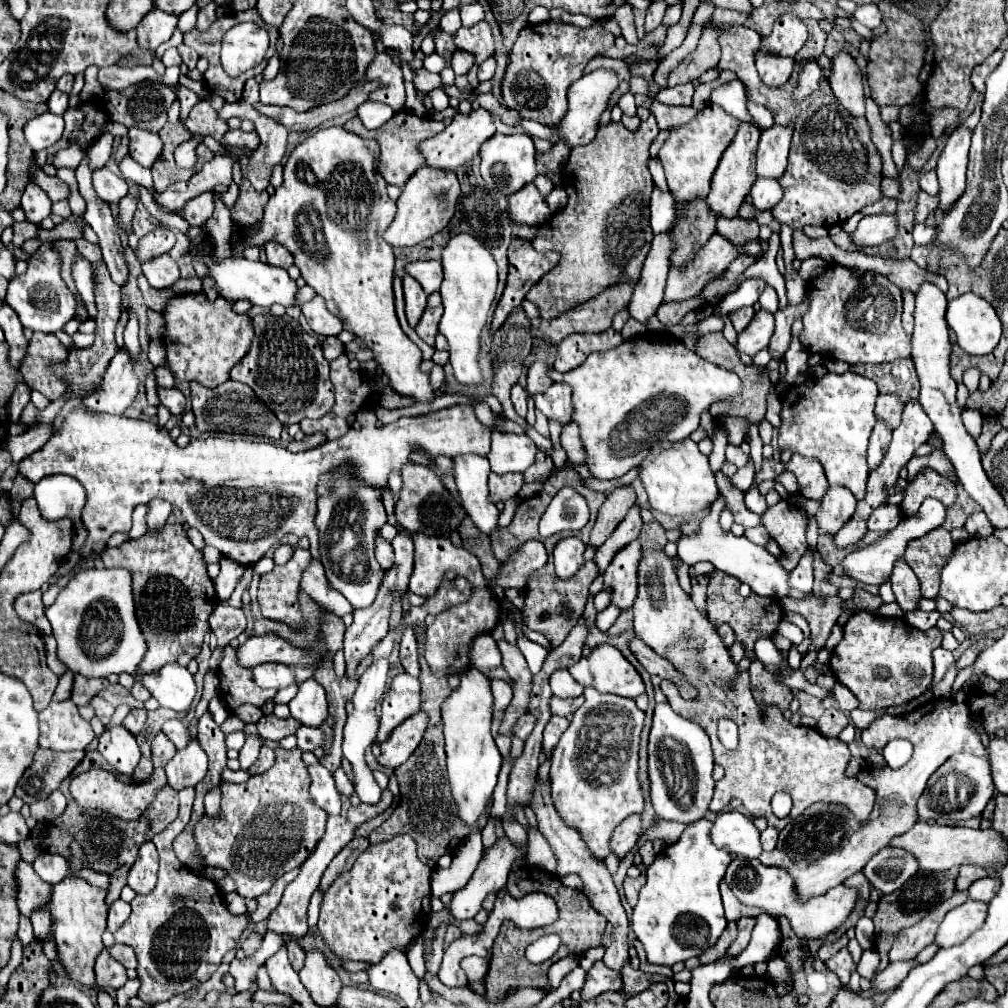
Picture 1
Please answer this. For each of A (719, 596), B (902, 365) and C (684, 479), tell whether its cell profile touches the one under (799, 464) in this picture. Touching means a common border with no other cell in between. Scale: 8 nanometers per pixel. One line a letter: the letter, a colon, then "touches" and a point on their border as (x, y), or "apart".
A: apart
B: apart
C: apart

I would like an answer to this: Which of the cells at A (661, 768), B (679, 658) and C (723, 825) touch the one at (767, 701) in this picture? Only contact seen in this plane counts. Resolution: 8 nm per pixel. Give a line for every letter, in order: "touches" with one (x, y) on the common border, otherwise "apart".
A: apart
B: touches (756, 701)
C: apart

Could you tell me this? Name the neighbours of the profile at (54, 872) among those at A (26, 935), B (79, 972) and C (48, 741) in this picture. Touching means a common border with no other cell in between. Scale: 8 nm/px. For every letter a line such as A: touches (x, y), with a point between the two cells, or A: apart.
A: apart
B: touches (62, 880)
C: apart

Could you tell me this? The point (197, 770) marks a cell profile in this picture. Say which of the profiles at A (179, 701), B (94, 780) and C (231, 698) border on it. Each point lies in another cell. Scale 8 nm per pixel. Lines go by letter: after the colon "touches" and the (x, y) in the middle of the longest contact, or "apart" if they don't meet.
A: apart
B: touches (166, 764)
C: apart

